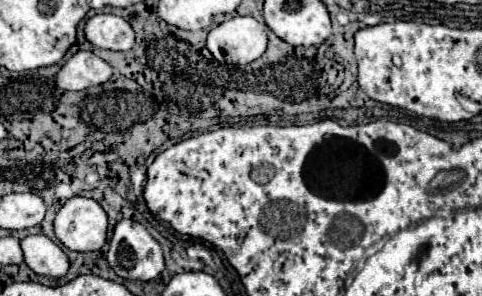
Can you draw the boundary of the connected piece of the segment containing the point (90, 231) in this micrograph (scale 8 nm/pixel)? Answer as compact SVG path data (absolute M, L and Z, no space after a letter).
M75 196L67 200L53 226L59 242L75 252L95 252L107 238L107 214L93 198Z

